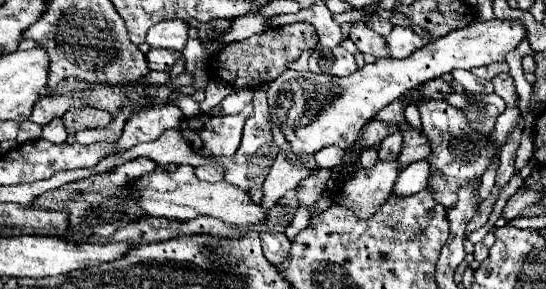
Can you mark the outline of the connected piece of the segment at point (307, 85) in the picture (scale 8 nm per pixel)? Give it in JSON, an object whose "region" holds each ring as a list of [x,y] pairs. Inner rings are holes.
{"region":[[[492,18],[486,22],[472,22],[462,30],[454,30],[448,36],[426,44],[408,58],[380,58],[374,64],[366,64],[356,70],[354,76],[336,78],[286,70],[268,88],[270,120],[282,130],[286,142],[290,144],[290,152],[296,156],[314,154],[326,146],[340,146],[342,150],[348,150],[354,146],[358,128],[370,122],[390,102],[402,98],[404,92],[410,92],[426,80],[438,78],[454,68],[470,70],[492,62],[504,62],[506,54],[524,38],[526,28],[522,22]]]}

